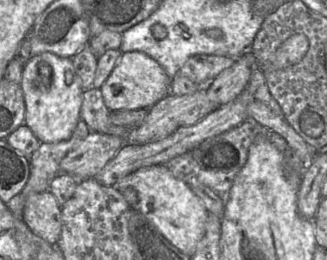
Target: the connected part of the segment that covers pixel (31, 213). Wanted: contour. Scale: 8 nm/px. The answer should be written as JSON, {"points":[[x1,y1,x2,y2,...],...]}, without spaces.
{"points":[[49,190,27,197,22,221,47,243,57,244,62,230,61,206]]}

